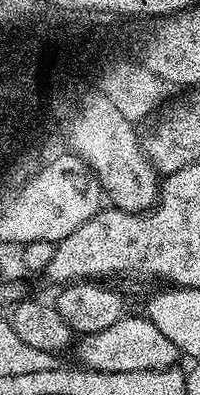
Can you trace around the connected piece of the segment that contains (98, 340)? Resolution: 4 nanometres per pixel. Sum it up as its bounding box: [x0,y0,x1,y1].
[77,314,180,373]

